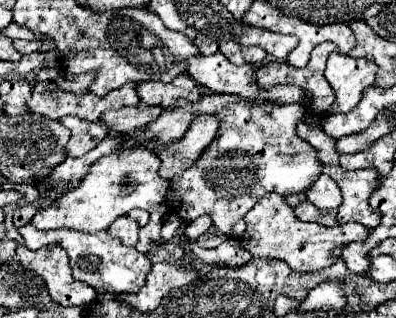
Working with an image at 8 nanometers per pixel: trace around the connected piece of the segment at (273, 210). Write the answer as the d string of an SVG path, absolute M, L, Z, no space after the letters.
M277 192L263 194L259 202L245 216L245 222L247 226L241 238L241 246L247 252L251 252L251 256L285 260L289 268L295 272L311 272L315 264L317 264L317 270L331 266L341 256L341 250L349 242L361 242L367 238L367 228L359 226L357 222L325 228L319 224L309 224L299 220L293 209L285 202L285 198L279 196Z

